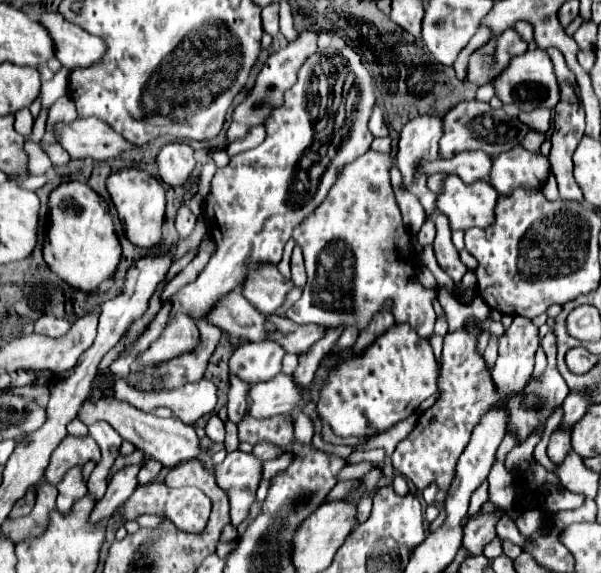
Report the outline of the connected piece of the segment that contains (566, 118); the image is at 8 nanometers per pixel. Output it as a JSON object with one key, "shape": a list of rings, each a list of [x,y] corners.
{"shape":[[[548,49],[548,55],[554,63],[554,71],[560,83],[560,103],[556,105],[556,117],[554,117],[554,133],[552,133],[552,151],[550,151],[550,165],[552,165],[552,173],[556,175],[558,181],[558,189],[560,189],[560,197],[562,199],[576,199],[582,201],[582,193],[580,187],[576,185],[574,177],[572,177],[572,153],[576,151],[576,145],[580,145],[580,137],[584,137],[584,109],[580,105],[580,99],[576,95],[576,77],[572,77],[572,71],[568,69],[564,55],[558,49]]]}

